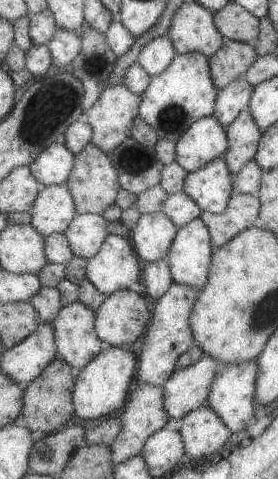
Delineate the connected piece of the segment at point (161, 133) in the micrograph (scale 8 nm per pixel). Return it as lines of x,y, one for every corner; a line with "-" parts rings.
199,53
176,54
159,76
151,77
147,88
138,96
138,117
153,129
158,139
174,143
193,122
212,114
217,91
211,82
205,56

